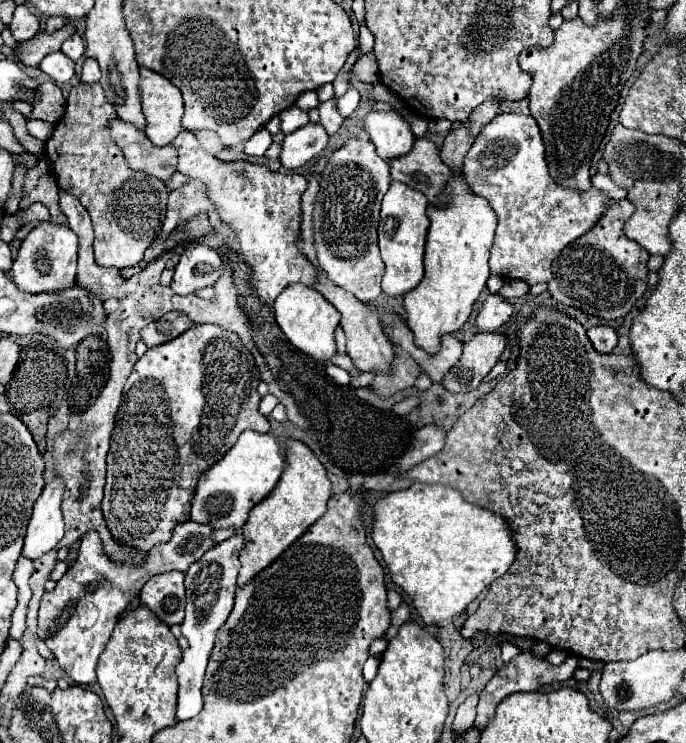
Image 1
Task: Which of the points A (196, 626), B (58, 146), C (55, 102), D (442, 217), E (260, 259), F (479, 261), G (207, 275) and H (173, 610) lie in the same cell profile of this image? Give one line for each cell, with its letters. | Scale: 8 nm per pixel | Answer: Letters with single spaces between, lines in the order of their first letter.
A
B
C
D F
E
G
H

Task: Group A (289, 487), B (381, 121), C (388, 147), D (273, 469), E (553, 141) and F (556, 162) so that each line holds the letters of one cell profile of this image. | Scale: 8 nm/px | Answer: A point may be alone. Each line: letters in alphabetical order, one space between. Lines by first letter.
A
B C
D
E F

